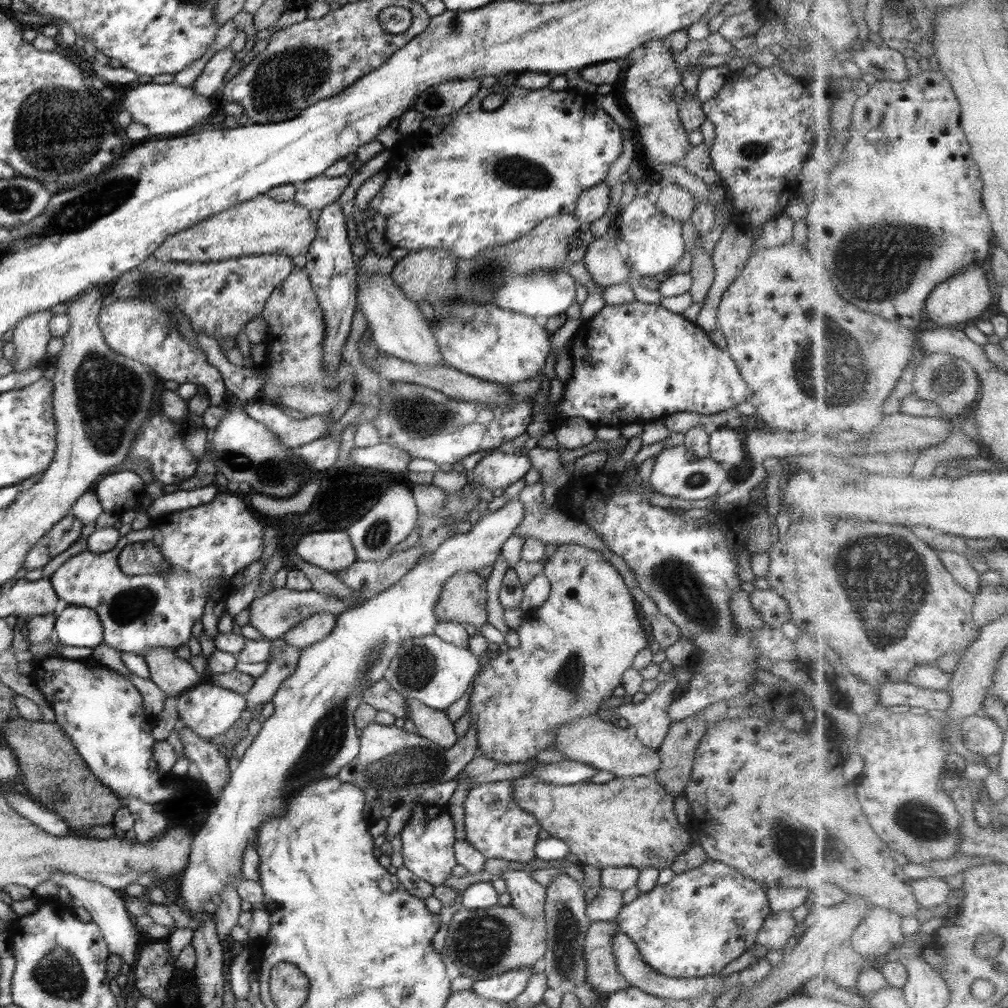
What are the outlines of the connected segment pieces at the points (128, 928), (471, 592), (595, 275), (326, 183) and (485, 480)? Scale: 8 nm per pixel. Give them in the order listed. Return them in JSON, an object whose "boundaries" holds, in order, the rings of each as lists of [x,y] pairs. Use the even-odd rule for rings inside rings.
{"boundaries":[[[[53,872],[49,876],[49,880],[64,888],[68,889],[69,894],[76,901],[77,906],[82,906],[90,912],[93,921],[101,928],[103,939],[107,942],[110,953],[117,954],[121,960],[133,965],[137,957],[140,947],[138,939],[141,931],[136,930],[132,915],[125,908],[122,898],[116,895],[116,891],[100,884],[98,882],[90,882],[76,876],[75,874],[66,874],[65,872]]],[[[465,571],[456,573],[456,575],[452,577],[452,579],[446,581],[446,583],[443,584],[442,592],[440,593],[440,596],[436,601],[436,604],[434,605],[434,612],[436,613],[439,622],[452,621],[452,622],[459,622],[460,624],[468,623],[469,625],[476,626],[476,632],[477,632],[477,626],[478,628],[480,628],[480,624],[487,623],[486,583],[487,579],[482,578],[480,574],[477,574],[475,572],[468,573]]],[[[607,237],[594,239],[587,246],[583,263],[587,273],[600,286],[614,286],[628,283],[630,269],[626,259],[616,248],[616,241]]],[[[322,173],[320,176],[296,185],[297,192],[293,198],[309,211],[313,208],[322,210],[327,204],[338,201],[340,195],[350,184],[352,175],[332,178]]],[[[492,450],[472,469],[472,480],[475,485],[482,485],[493,492],[499,488],[505,490],[510,484],[524,477],[532,467],[526,454]]]]}

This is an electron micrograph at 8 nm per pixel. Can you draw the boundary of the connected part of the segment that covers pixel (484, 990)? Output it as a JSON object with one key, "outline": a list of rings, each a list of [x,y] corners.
{"outline":[[[536,966],[524,967],[522,970],[510,970],[510,972],[486,978],[486,980],[476,981],[472,986],[472,992],[488,1000],[509,1004],[526,989],[526,984],[536,969]]]}

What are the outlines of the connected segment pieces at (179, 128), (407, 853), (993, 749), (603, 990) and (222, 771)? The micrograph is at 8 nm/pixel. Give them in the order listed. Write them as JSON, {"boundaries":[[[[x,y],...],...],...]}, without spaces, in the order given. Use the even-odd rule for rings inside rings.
{"boundaries":[[[[140,84],[137,88],[131,88],[120,100],[120,108],[126,109],[132,114],[132,120],[145,124],[152,134],[182,134],[192,126],[202,124],[217,105],[211,98],[204,98],[196,94],[194,90],[178,84]]],[[[420,798],[415,803],[409,820],[400,832],[403,865],[418,878],[422,878],[434,886],[442,885],[446,878],[450,878],[452,868],[457,864],[453,849],[456,840],[454,820],[445,806],[432,805]]],[[[971,716],[963,724],[968,748],[981,756],[1001,754],[1006,742],[1006,731],[992,717]]],[[[594,921],[585,934],[586,980],[598,995],[607,996],[630,987],[615,961],[614,933],[615,926],[610,921]]],[[[180,720],[177,721],[176,729],[180,730],[184,754],[196,764],[200,772],[199,780],[206,784],[207,796],[215,802],[230,779],[229,760],[214,743],[200,738]]]]}

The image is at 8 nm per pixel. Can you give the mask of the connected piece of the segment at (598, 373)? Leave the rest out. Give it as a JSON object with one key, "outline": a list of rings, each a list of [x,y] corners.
{"outline":[[[636,301],[622,306],[604,306],[596,316],[581,323],[570,343],[569,354],[570,359],[573,361],[573,369],[568,379],[564,381],[565,387],[562,398],[555,406],[547,404],[545,408],[546,416],[548,416],[548,420],[551,423],[551,430],[554,430],[560,421],[570,420],[570,417],[580,417],[595,428],[601,426],[620,428],[626,424],[645,423],[648,420],[664,418],[678,412],[691,412],[703,415],[718,414],[724,412],[727,408],[734,408],[734,406],[742,404],[744,401],[749,401],[749,396],[751,395],[748,385],[745,384],[744,379],[740,376],[739,366],[736,366],[736,362],[732,360],[730,353],[727,350],[716,347],[710,341],[708,333],[704,332],[692,321],[688,321],[684,315],[676,314],[660,304],[644,304],[644,302]]]}

